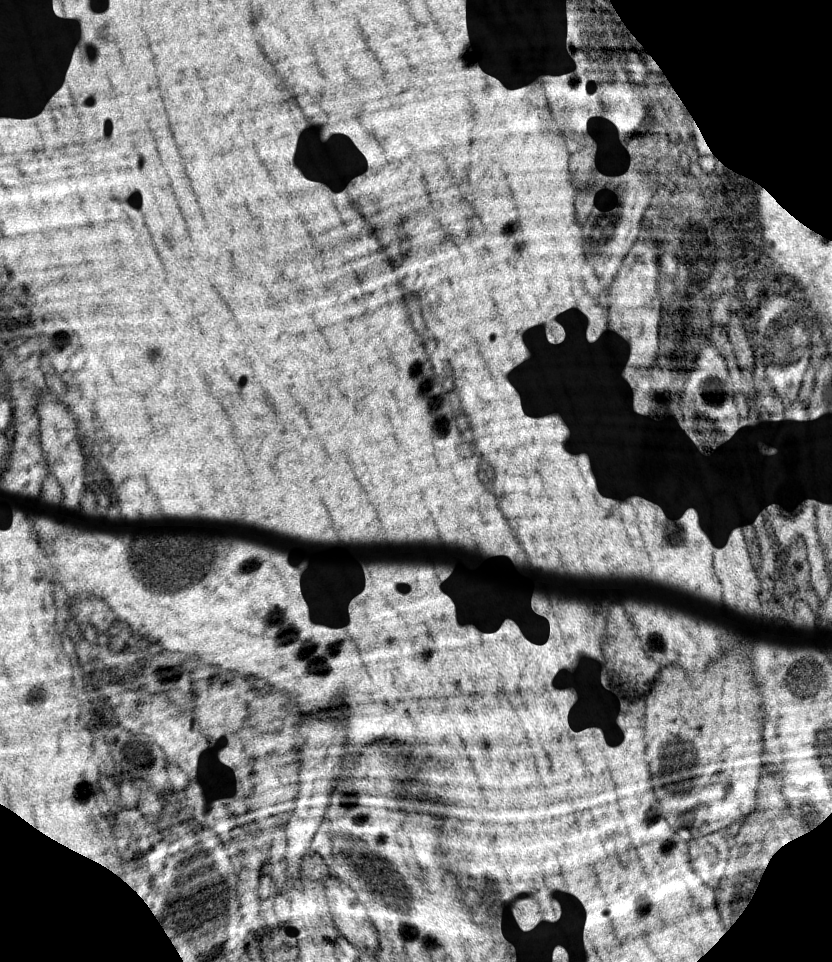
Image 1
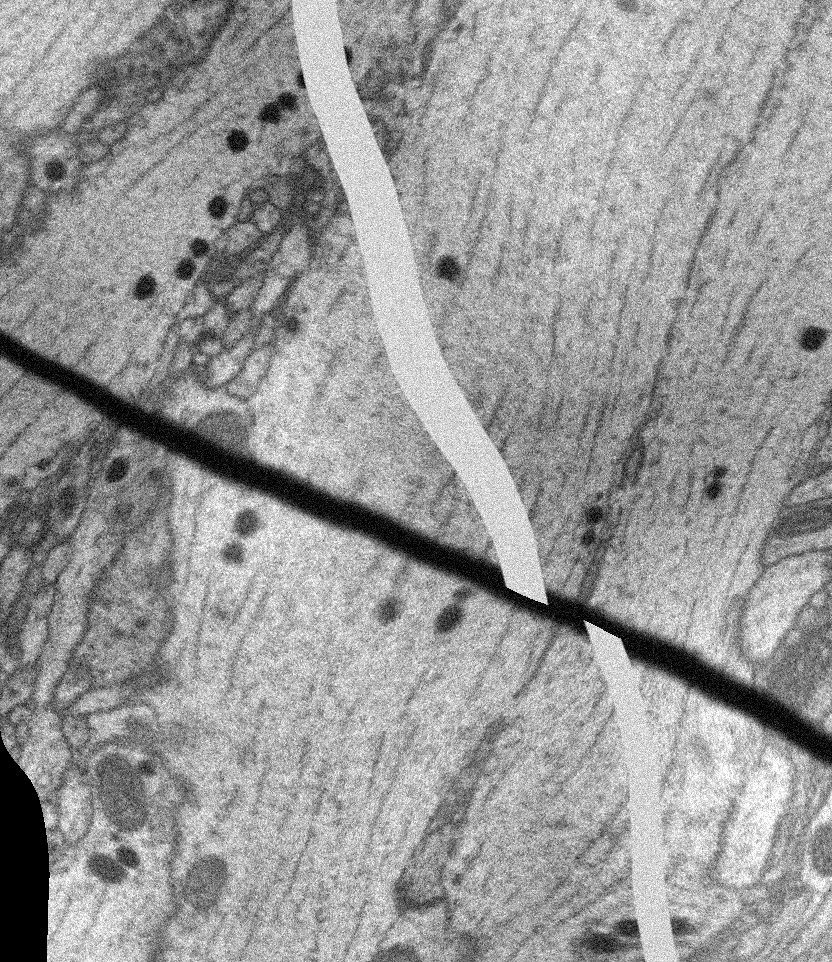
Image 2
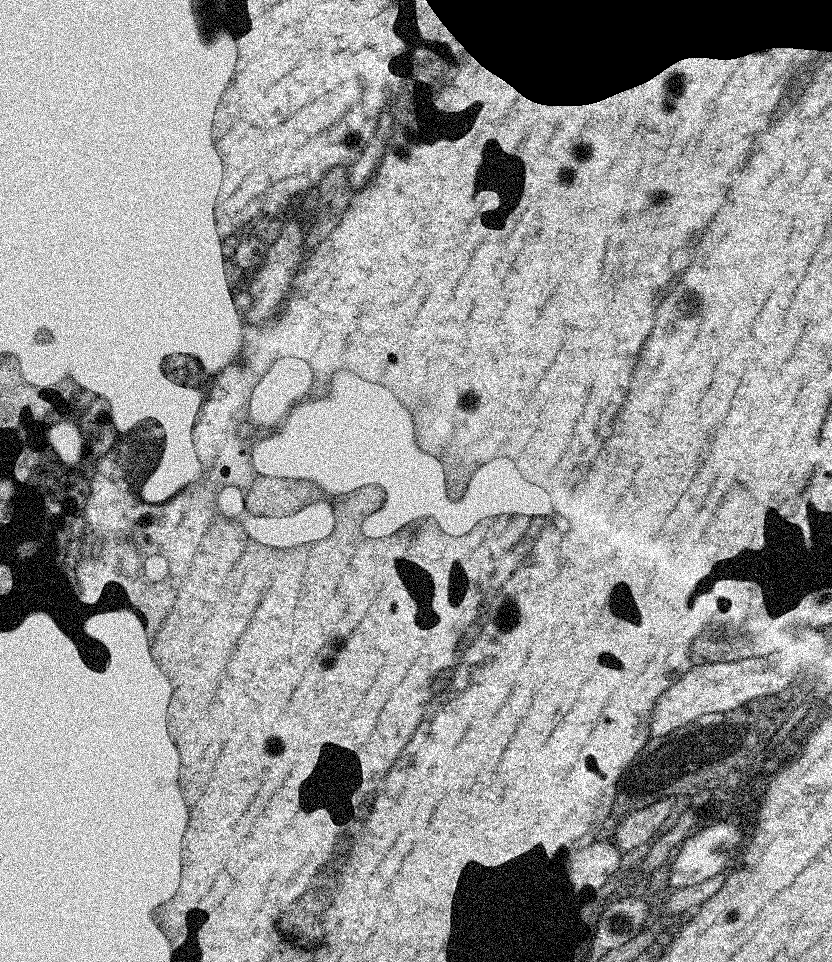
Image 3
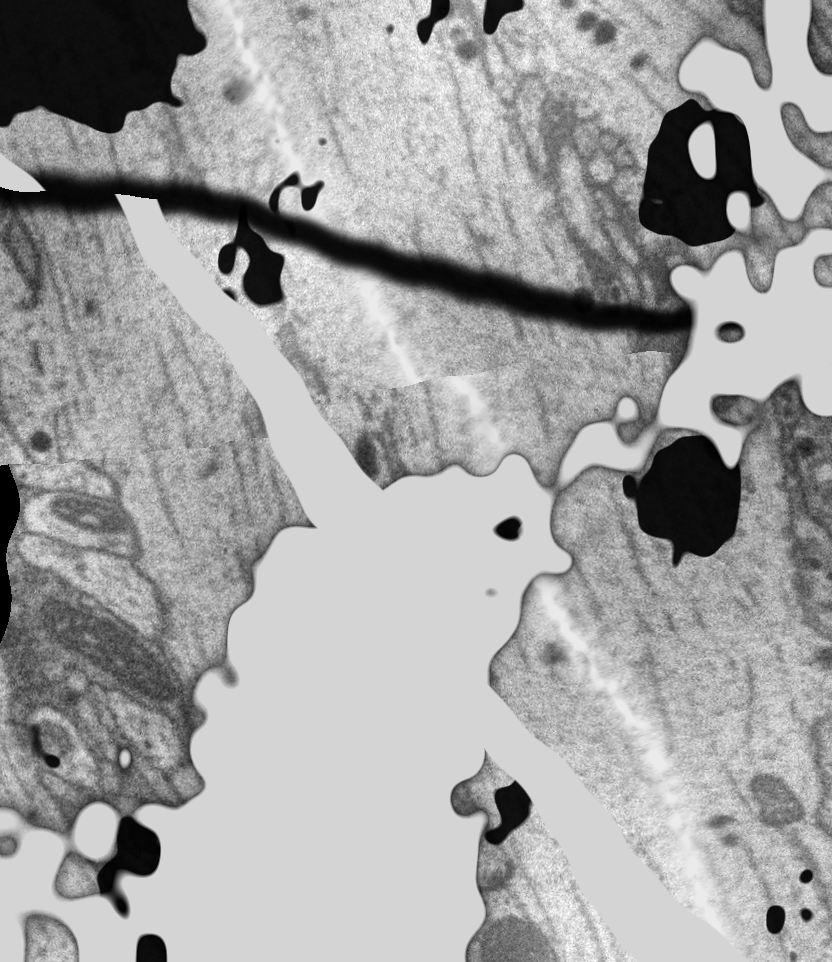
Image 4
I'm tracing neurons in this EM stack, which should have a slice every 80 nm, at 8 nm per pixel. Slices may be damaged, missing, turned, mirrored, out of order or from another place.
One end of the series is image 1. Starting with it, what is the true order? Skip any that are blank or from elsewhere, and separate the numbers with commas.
1, 2, 4, 3

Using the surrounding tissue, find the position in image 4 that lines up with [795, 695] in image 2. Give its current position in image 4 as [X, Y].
[128, 670]

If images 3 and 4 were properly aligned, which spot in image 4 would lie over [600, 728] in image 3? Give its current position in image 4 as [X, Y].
[205, 632]

